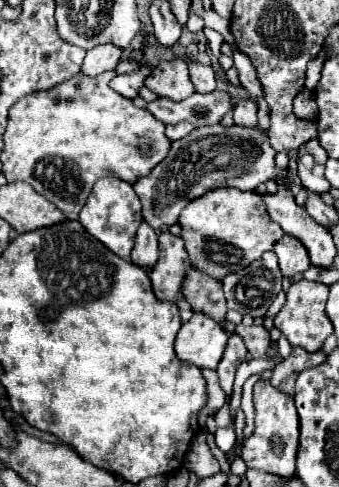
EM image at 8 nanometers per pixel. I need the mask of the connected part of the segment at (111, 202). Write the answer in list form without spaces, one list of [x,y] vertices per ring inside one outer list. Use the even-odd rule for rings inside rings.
[[[103,177],[95,183],[87,203],[79,213],[81,225],[103,245],[107,245],[113,253],[127,259],[135,245],[135,229],[143,221],[141,217],[141,201],[135,195],[135,189],[127,181],[119,181],[119,177]]]

